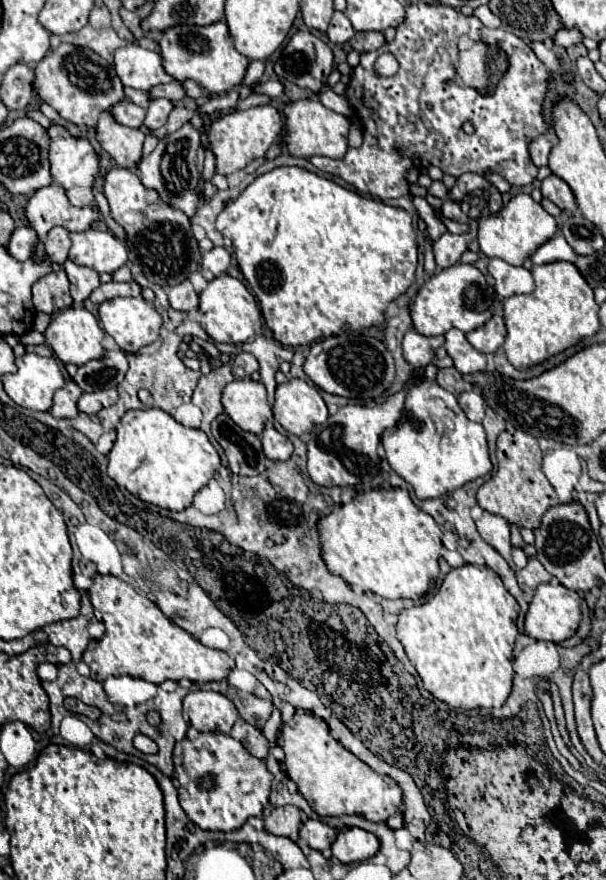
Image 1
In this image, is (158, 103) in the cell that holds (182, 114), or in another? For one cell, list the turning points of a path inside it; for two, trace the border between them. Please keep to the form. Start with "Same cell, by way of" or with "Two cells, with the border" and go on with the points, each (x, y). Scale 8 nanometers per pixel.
Two cells, with the border (143, 125), (144, 127), (147, 127), (149, 130), (158, 130), (159, 128), (162, 128), (167, 123), (170, 113), (174, 110), (174, 103)

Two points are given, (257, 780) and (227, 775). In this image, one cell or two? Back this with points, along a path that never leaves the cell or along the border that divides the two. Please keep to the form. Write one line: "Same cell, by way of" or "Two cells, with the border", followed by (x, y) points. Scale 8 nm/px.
Same cell, by way of (242, 776)

